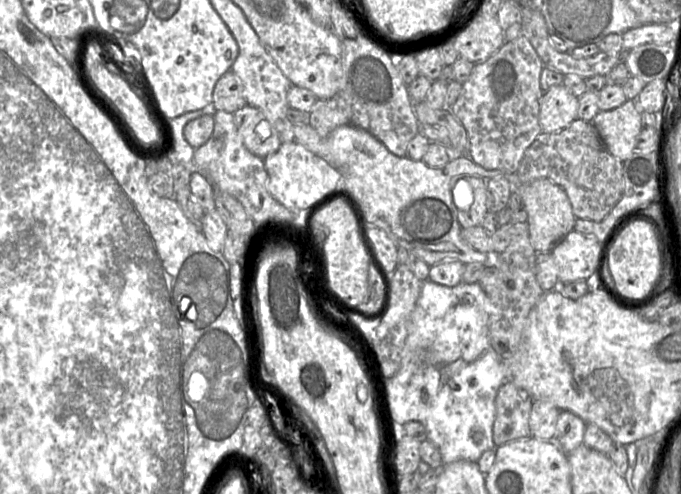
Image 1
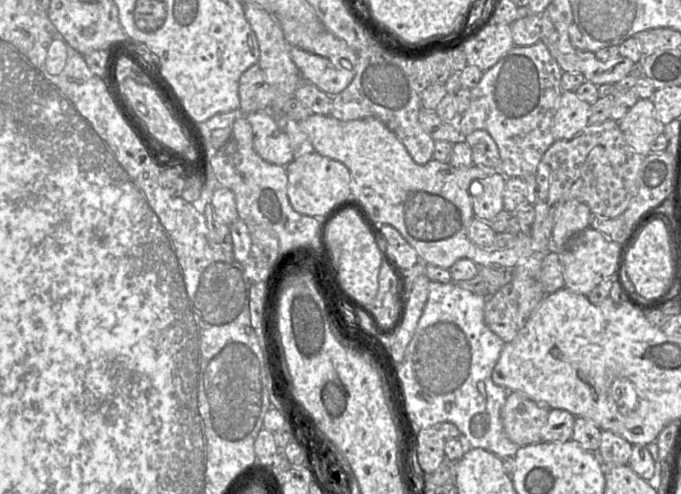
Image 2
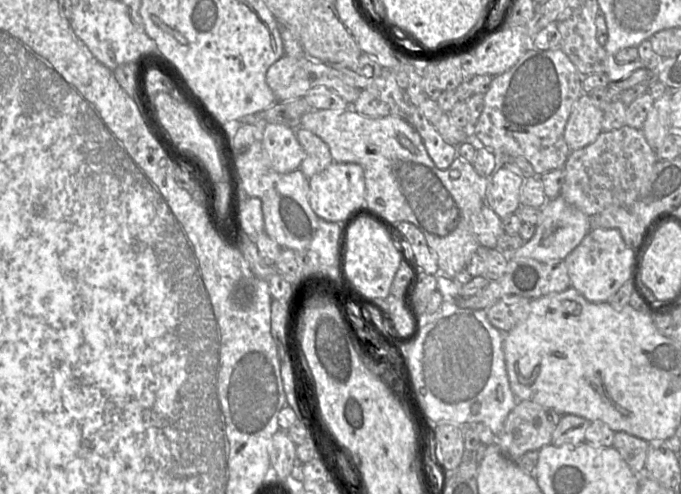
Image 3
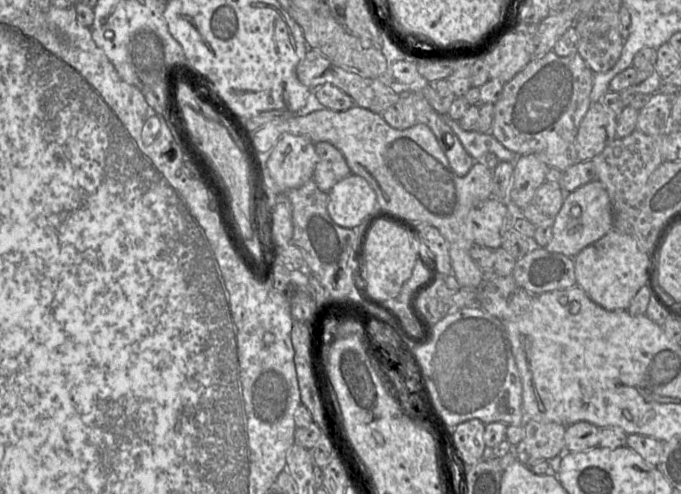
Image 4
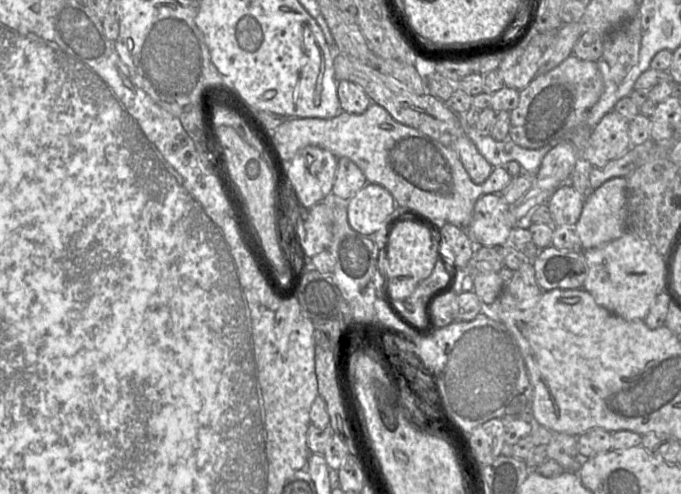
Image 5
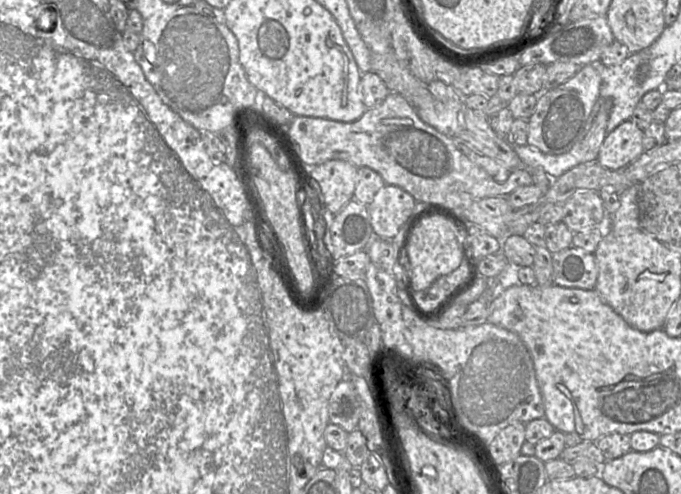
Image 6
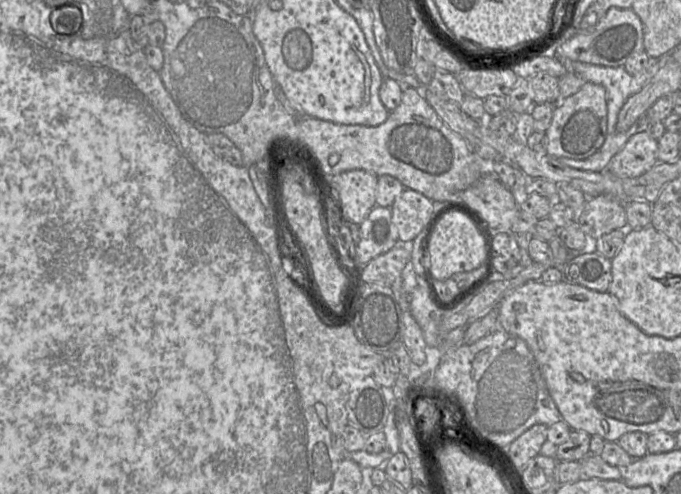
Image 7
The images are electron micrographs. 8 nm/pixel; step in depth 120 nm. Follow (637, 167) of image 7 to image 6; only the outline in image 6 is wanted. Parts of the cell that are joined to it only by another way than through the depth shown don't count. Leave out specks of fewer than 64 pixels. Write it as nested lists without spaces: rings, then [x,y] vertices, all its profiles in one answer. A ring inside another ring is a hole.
[[[631,120],[623,121],[605,137],[596,162],[610,170],[622,170],[645,151],[642,140],[643,130]]]

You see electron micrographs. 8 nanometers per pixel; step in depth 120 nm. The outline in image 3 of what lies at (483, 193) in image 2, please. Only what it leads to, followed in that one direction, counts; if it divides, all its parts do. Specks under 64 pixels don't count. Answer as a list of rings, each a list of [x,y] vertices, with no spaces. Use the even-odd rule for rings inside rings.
[[[497,168],[489,179],[485,204],[501,219],[515,213],[520,206],[524,178],[507,168]]]

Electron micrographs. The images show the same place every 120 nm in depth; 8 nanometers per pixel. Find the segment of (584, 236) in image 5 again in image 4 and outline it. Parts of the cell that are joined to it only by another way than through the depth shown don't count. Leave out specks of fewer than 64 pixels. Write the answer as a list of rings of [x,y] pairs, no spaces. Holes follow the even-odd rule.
[[[598,180],[565,195],[563,205],[552,220],[552,239],[545,249],[575,257],[587,246],[613,229],[612,205],[605,186]]]

